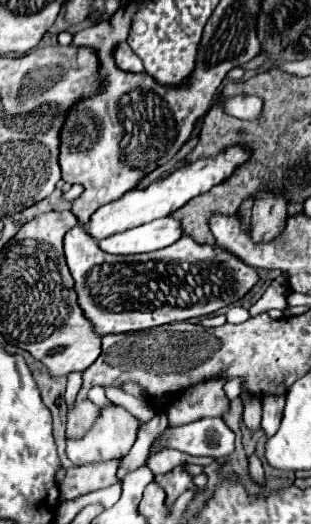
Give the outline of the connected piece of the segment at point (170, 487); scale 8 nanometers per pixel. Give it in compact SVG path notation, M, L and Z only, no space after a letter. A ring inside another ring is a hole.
M175 467L173 471L169 471L165 475L157 475L157 483L165 489L169 503L173 503L185 489L191 489L191 491L197 489L191 483L191 475L187 475L183 467Z

